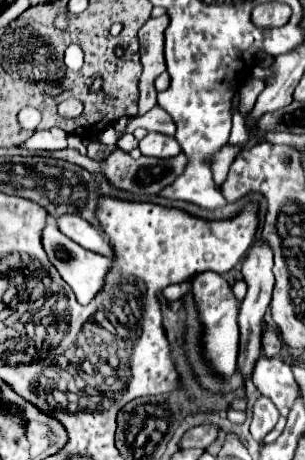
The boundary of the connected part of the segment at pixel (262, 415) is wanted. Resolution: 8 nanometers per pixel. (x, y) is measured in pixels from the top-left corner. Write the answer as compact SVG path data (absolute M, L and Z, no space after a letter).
M259 397L253 405L253 419L251 419L251 435L255 441L263 441L263 437L275 427L279 419L279 411L267 397Z

